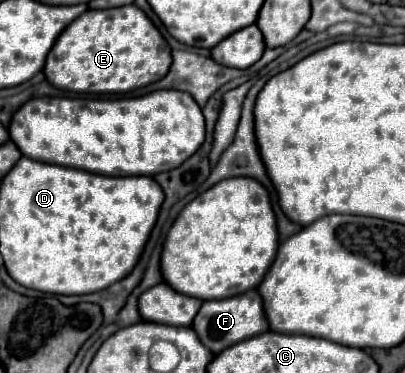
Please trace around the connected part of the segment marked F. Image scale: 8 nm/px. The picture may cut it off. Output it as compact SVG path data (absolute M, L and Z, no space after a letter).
M248 290L224 300L208 300L196 314L196 334L200 342L214 354L220 354L226 348L268 330L270 326L266 322L266 314L262 314L262 298L258 298L258 290Z

